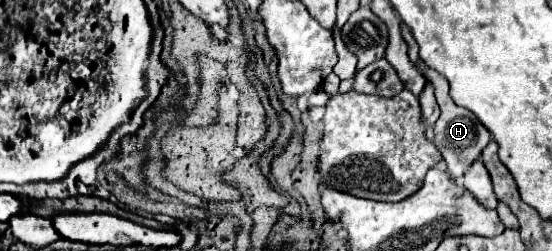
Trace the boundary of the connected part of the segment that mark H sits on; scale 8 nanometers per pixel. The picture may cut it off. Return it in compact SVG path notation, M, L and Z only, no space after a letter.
M420 61L416 63L416 69L432 83L434 95L436 95L436 101L438 101L438 107L440 107L440 117L434 123L434 145L436 145L436 149L440 149L440 155L446 163L446 169L448 169L450 177L454 181L460 181L464 171L472 165L472 161L476 161L480 157L482 149L488 145L490 133L468 109L454 105L454 101L448 95L448 81L444 81L444 77L440 73L432 71L430 67L424 67Z

